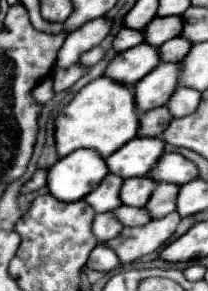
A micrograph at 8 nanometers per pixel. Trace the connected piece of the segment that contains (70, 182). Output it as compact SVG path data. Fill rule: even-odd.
M79 150L49 168L47 188L61 202L75 202L97 188L107 172L105 160L95 150Z

